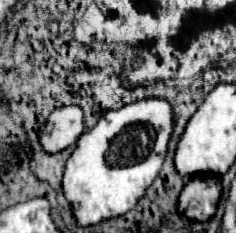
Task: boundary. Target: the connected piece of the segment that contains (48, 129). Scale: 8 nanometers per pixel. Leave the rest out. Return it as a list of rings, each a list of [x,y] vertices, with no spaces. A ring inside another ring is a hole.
[[[63,106],[49,114],[47,122],[39,130],[39,142],[43,152],[57,154],[75,144],[83,134],[83,112],[77,106]]]

